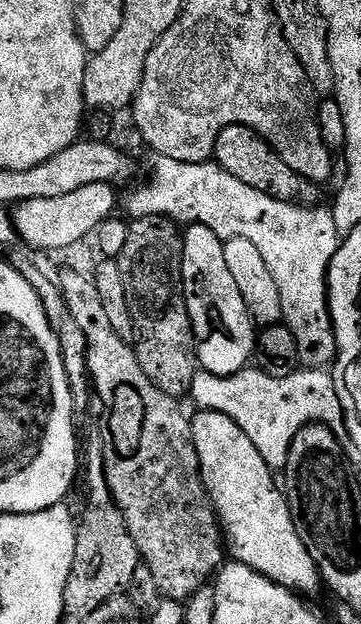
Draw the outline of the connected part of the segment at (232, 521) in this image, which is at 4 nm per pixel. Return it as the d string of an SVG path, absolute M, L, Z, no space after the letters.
M196 410L194 414L190 416L190 421L193 445L199 458L199 475L203 478L207 495L215 507L230 558L236 563L249 565L249 569L269 577L274 583L280 583L291 591L304 596L313 594L321 587L319 566L313 561L309 549L305 549L305 541L301 541L293 525L285 491L274 484L274 471L269 465L265 465L265 457L257 453L253 441L249 441L245 429L241 429L241 425L233 421L233 417L225 417L225 413L216 411Z

